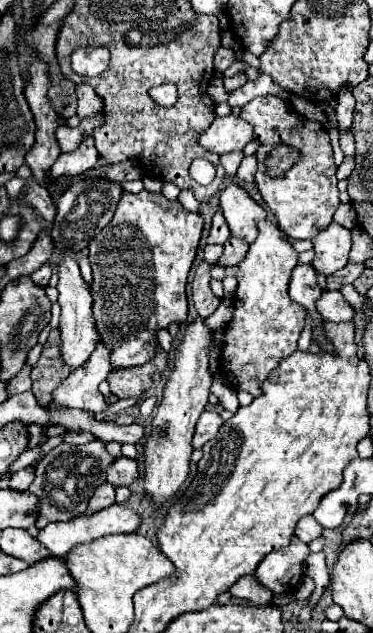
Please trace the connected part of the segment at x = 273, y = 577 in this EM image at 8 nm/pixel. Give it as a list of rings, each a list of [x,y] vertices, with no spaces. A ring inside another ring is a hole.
[[[297,537],[291,539],[289,545],[279,547],[269,553],[259,567],[255,569],[255,579],[267,587],[273,595],[281,595],[285,591],[295,593],[301,577],[303,577],[303,561],[309,557],[309,549]]]

